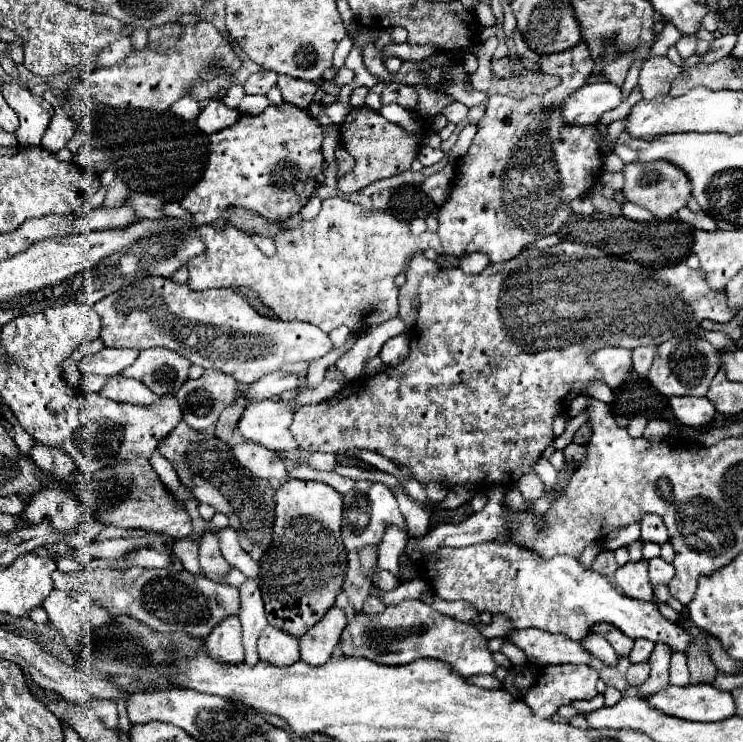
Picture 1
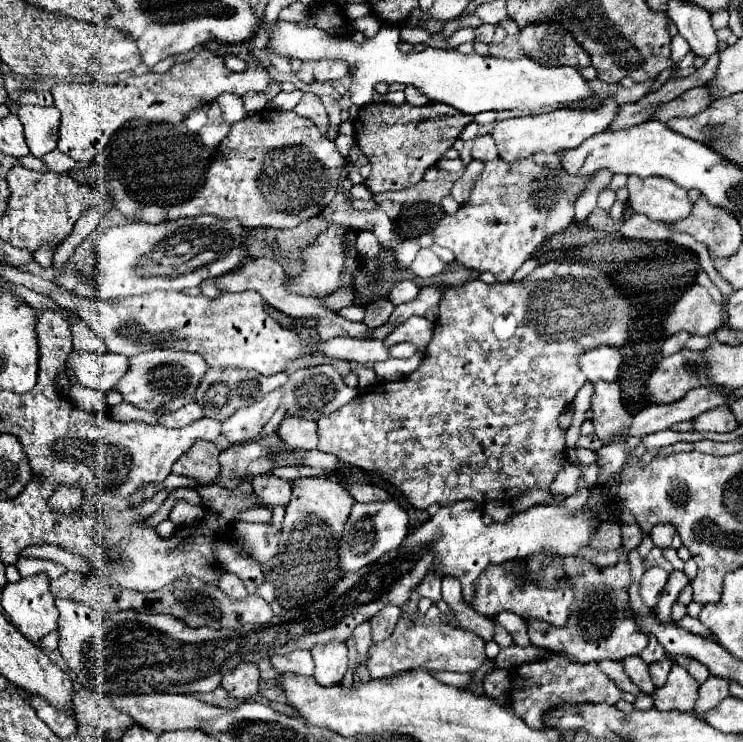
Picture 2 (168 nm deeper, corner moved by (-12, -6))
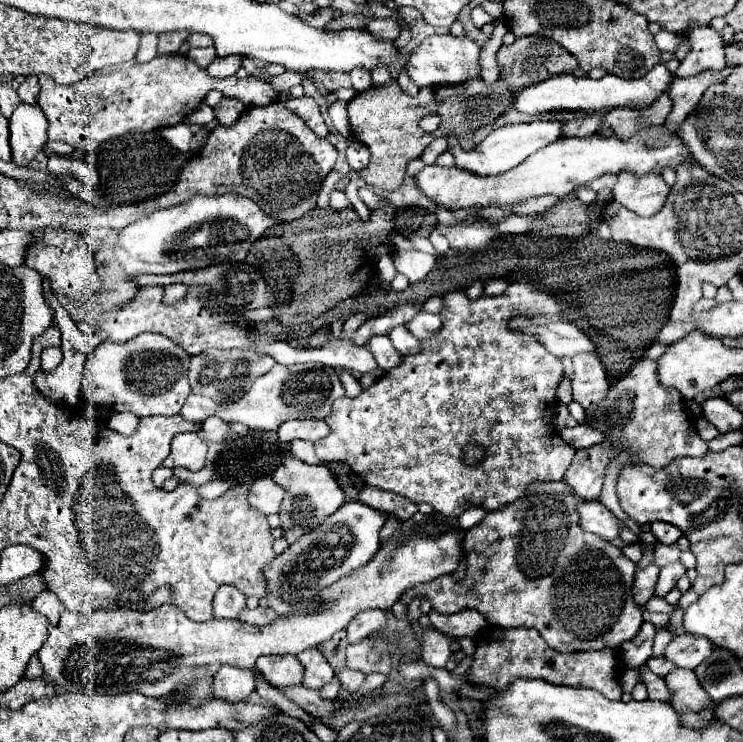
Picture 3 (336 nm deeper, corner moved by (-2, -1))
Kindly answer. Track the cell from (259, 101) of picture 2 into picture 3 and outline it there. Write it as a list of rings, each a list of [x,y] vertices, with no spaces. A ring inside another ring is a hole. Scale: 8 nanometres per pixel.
[[[224,97],[218,105],[212,107],[214,109],[214,115],[216,115],[216,121],[220,125],[232,125],[242,113],[244,113],[244,105],[238,101],[238,99],[228,99]]]

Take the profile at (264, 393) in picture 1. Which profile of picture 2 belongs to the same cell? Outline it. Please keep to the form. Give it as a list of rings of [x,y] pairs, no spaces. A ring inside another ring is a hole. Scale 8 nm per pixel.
[[[276,388],[270,394],[266,394],[260,402],[248,406],[248,408],[240,408],[234,416],[230,416],[222,424],[222,436],[230,444],[242,444],[242,442],[256,438],[260,434],[260,430],[264,428],[264,424],[278,410],[280,400],[282,400],[282,388]]]

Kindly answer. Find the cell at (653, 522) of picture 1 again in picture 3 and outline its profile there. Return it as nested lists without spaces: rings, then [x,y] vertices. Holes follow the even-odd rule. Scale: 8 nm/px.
[[[654,521],[650,531],[652,531],[654,537],[656,537],[660,543],[664,543],[664,545],[672,545],[672,543],[676,543],[676,541],[682,537],[682,531],[680,531],[678,527],[674,527],[674,525],[670,525],[670,523],[664,523],[664,521]]]

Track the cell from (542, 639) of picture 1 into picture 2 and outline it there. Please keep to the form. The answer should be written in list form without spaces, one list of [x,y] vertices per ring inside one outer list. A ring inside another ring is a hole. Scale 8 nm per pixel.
[[[500,612],[500,616],[496,616],[496,620],[502,628],[506,628],[512,634],[512,638],[518,646],[530,646],[528,628],[526,628],[526,622],[520,620],[520,616],[516,616],[512,612]]]

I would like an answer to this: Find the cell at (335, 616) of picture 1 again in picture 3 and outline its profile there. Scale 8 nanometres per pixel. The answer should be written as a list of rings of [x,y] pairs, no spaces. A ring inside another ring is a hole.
[[[318,649],[302,651],[302,655],[298,655],[298,661],[304,667],[304,687],[322,689],[334,679],[334,669],[330,667],[330,663],[326,663],[324,655]]]

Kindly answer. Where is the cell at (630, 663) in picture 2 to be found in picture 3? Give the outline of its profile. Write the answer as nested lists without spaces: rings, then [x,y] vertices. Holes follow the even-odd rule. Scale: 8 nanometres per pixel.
[[[646,665],[638,667],[638,673],[640,673],[642,679],[646,679],[648,699],[650,699],[650,701],[664,701],[664,703],[670,703],[670,699],[672,699],[672,691],[668,689],[664,677],[658,677],[658,675],[654,675],[652,671],[648,671]]]

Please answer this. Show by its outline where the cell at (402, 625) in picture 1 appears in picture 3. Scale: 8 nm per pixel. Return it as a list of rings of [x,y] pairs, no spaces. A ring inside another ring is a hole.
[[[428,627],[422,643],[422,661],[430,667],[444,667],[450,655],[450,639],[434,627]]]

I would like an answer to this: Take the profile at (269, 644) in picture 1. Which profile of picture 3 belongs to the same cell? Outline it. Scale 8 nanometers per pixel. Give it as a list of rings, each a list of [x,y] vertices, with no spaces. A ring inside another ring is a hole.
[[[264,655],[256,661],[256,669],[272,687],[286,689],[292,685],[302,685],[302,665],[296,655]]]

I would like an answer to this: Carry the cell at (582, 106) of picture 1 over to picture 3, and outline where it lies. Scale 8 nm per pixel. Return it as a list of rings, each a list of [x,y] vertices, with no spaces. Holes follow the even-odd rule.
[[[532,121],[532,123],[504,125],[492,131],[480,145],[476,145],[470,151],[464,151],[462,147],[454,147],[452,155],[456,159],[456,167],[462,171],[470,171],[474,175],[500,175],[524,163],[534,151],[546,147],[548,143],[554,143],[560,137],[562,125],[564,121]]]

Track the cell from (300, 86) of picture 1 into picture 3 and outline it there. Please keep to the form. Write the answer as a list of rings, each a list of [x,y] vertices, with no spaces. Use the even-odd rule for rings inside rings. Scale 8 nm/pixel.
[[[290,97],[286,101],[286,107],[290,107],[290,111],[298,113],[304,123],[318,135],[318,137],[328,137],[328,127],[324,123],[324,117],[320,113],[320,107],[318,103],[312,99],[312,97],[300,97],[300,99],[294,99]]]

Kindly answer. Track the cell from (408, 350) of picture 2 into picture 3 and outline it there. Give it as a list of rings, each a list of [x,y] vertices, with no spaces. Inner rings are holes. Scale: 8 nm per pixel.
[[[394,327],[390,333],[390,339],[394,343],[394,347],[402,353],[402,355],[416,355],[422,347],[420,347],[420,339],[416,339],[410,331],[406,331],[406,327]]]

